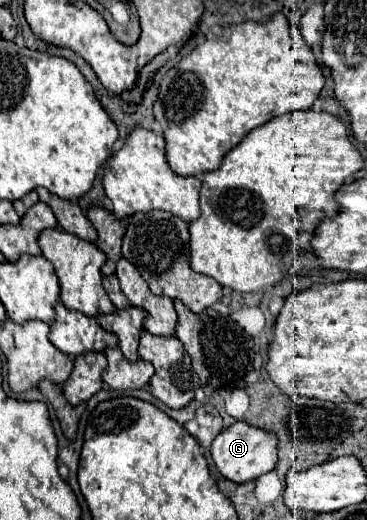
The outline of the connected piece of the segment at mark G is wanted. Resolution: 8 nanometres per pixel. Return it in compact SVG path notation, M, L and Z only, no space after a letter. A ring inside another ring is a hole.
M237 421L223 429L211 443L211 457L215 461L215 467L219 473L233 481L233 483L245 483L253 481L263 473L273 471L277 463L277 439L275 435L267 435L267 431L259 431L243 421Z

